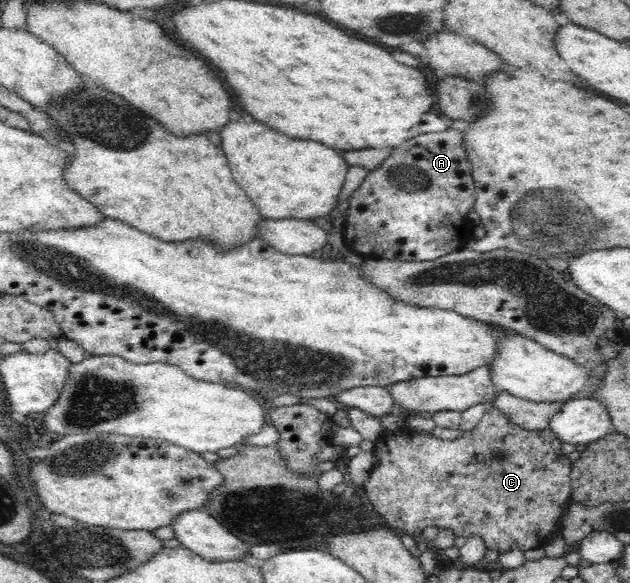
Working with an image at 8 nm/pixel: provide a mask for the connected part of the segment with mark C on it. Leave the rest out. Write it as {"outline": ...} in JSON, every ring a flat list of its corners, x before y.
{"outline":[[492,407,486,410,480,419,479,424,472,430,464,433,462,437,454,440,437,439,433,434,417,433,413,429,405,428,399,433,383,433,382,437,374,442,372,448,375,456,375,469,371,472,369,479,363,483,362,487,365,489,365,495,369,498,369,502,373,504,373,509,385,518,385,521,392,528,401,529,404,535,410,535,412,538,420,539,425,527,433,527,436,525,438,529,451,529,454,531,456,537,469,537,469,535,478,535,483,539,487,550,493,549,497,553,505,553,511,551,513,548,521,551,529,551,535,547,543,546,545,541,551,536,559,536,562,528,562,511,564,505,571,500,571,484,570,475,572,464,566,456,560,456,561,451,560,441,553,432,549,429,541,431,525,430,508,420,508,417,501,413,498,409]]}

